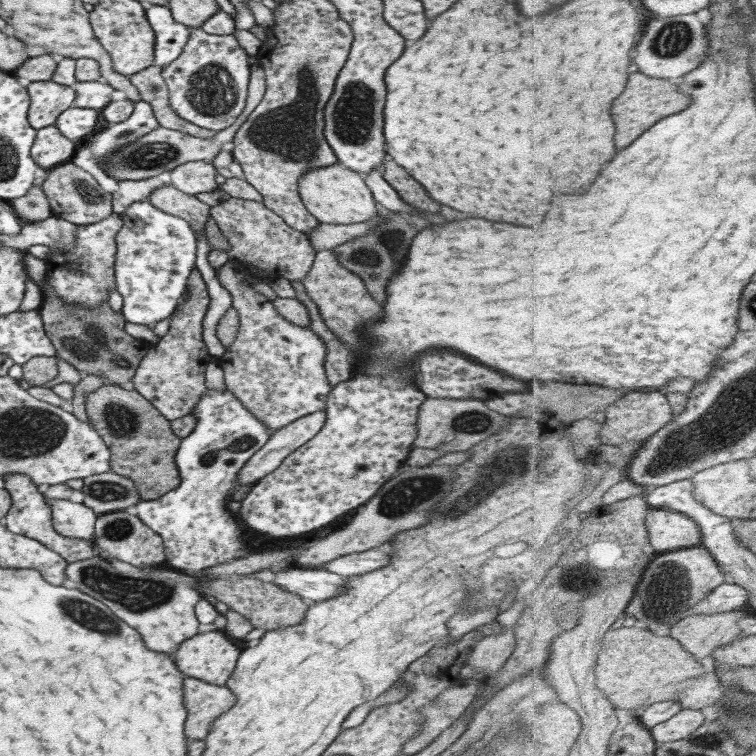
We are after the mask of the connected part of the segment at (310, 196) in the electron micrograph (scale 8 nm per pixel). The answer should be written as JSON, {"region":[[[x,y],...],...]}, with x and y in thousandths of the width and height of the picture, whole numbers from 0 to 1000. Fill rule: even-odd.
{"region":[[[450,214],[401,228],[394,237],[394,253],[407,280],[423,294],[414,306],[405,310],[417,332],[439,332],[467,315],[481,312],[509,292],[505,284],[500,287],[503,272],[481,242],[479,231]]]}

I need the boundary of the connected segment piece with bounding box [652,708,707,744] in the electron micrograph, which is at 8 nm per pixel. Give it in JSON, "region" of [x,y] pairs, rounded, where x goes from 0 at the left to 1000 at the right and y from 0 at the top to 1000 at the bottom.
{"region":[[[903,938],[899,944],[864,963],[870,984],[910,978],[934,956],[929,939]]]}

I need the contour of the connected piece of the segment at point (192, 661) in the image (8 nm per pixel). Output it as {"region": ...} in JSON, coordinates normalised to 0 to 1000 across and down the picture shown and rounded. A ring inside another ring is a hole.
{"region":[[[286,833],[258,839],[254,844],[247,844],[243,849],[239,849],[230,860],[229,872],[233,884],[243,890],[246,896],[296,907],[311,886],[317,864],[317,857],[310,852],[304,841],[294,833]]]}

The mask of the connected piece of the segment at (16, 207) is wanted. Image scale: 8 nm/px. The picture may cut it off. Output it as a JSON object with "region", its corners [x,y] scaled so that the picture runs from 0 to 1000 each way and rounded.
{"region":[[[54,246],[41,247],[33,259],[16,263],[11,269],[19,283],[26,288],[29,296],[61,291],[61,288],[70,284],[65,272],[65,265],[56,254]]]}

